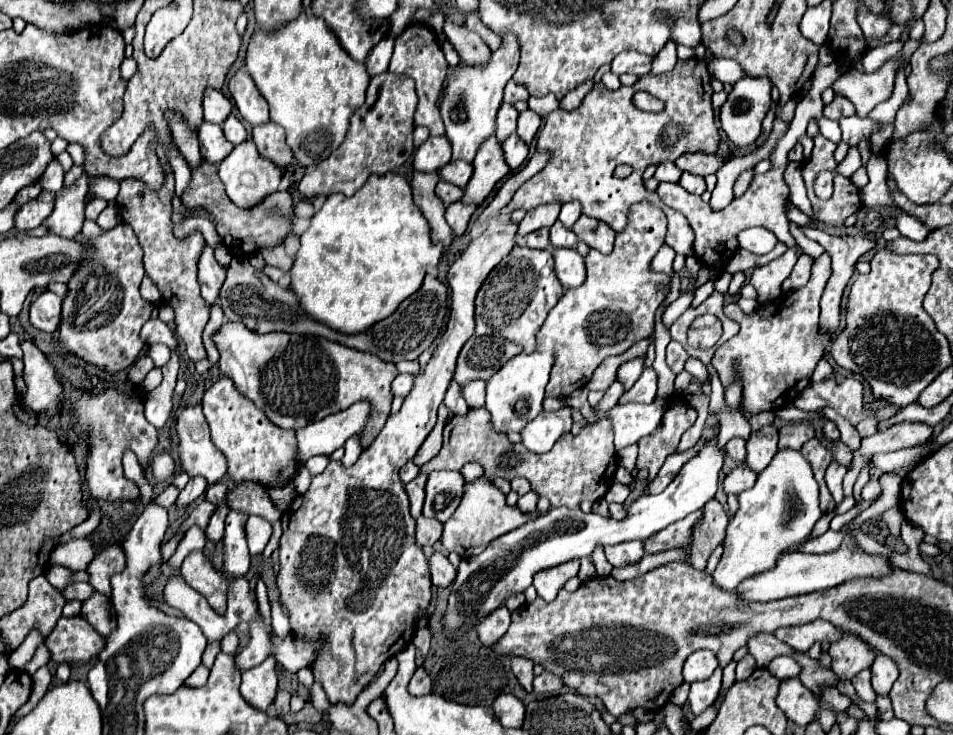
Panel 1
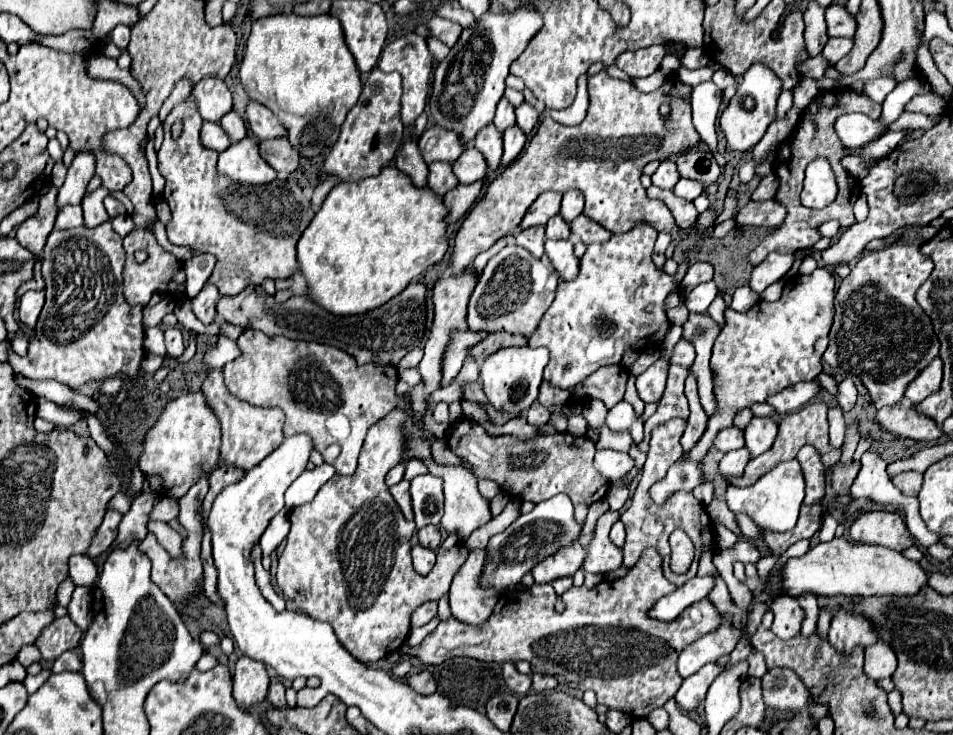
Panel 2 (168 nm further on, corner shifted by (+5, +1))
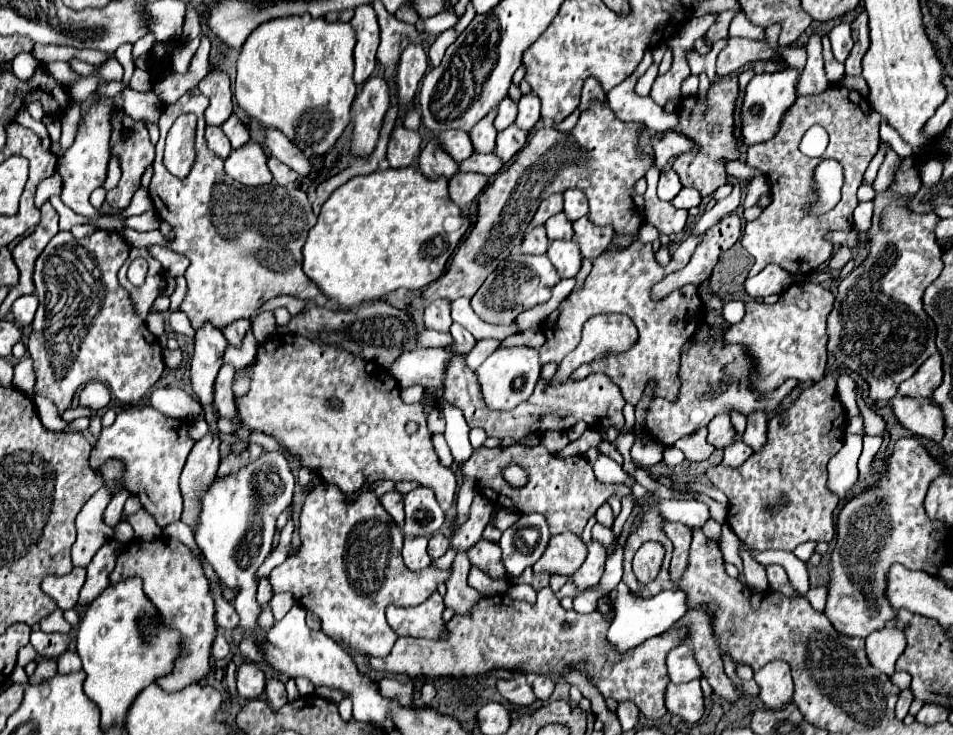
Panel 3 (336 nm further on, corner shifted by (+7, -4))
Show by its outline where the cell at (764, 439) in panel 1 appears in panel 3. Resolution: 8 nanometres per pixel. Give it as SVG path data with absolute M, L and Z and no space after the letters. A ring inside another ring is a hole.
M753 411L747 415L747 429L745 429L743 441L755 451L765 445L765 441L767 441L767 417L763 411Z

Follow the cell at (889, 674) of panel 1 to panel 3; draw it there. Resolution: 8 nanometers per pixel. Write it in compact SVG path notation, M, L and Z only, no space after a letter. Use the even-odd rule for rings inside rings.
M885 627L873 631L865 639L865 643L867 643L867 657L871 665L887 675L893 675L895 661L905 649L905 635L895 627Z

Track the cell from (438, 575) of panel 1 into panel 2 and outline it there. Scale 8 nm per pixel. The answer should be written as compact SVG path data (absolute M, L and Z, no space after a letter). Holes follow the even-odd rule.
M413 546L411 556L413 556L413 566L421 576L427 576L433 570L435 560L437 560L435 552L431 548L423 548L423 546Z

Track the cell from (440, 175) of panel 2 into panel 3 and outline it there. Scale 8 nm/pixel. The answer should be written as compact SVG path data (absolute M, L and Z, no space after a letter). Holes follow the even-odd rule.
M431 139L425 149L421 151L421 159L419 159L419 169L425 177L429 179L437 179L437 177L447 177L451 179L453 173L457 173L459 165L453 161L453 157L449 157L449 153L441 147L439 141Z

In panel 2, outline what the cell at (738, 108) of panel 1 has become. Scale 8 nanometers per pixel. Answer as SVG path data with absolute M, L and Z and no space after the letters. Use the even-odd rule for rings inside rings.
M753 64L741 78L735 96L729 100L727 108L719 116L721 132L727 140L729 150L739 150L745 152L753 148L765 134L767 126L775 118L775 104L777 96L781 94L781 80L763 64Z

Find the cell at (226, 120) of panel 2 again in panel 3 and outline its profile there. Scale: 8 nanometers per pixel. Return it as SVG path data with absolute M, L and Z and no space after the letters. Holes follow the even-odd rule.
M235 113L221 125L221 129L223 129L225 135L229 137L233 149L243 147L243 145L249 141L249 131L247 131L247 127L241 123L241 119L239 119Z

